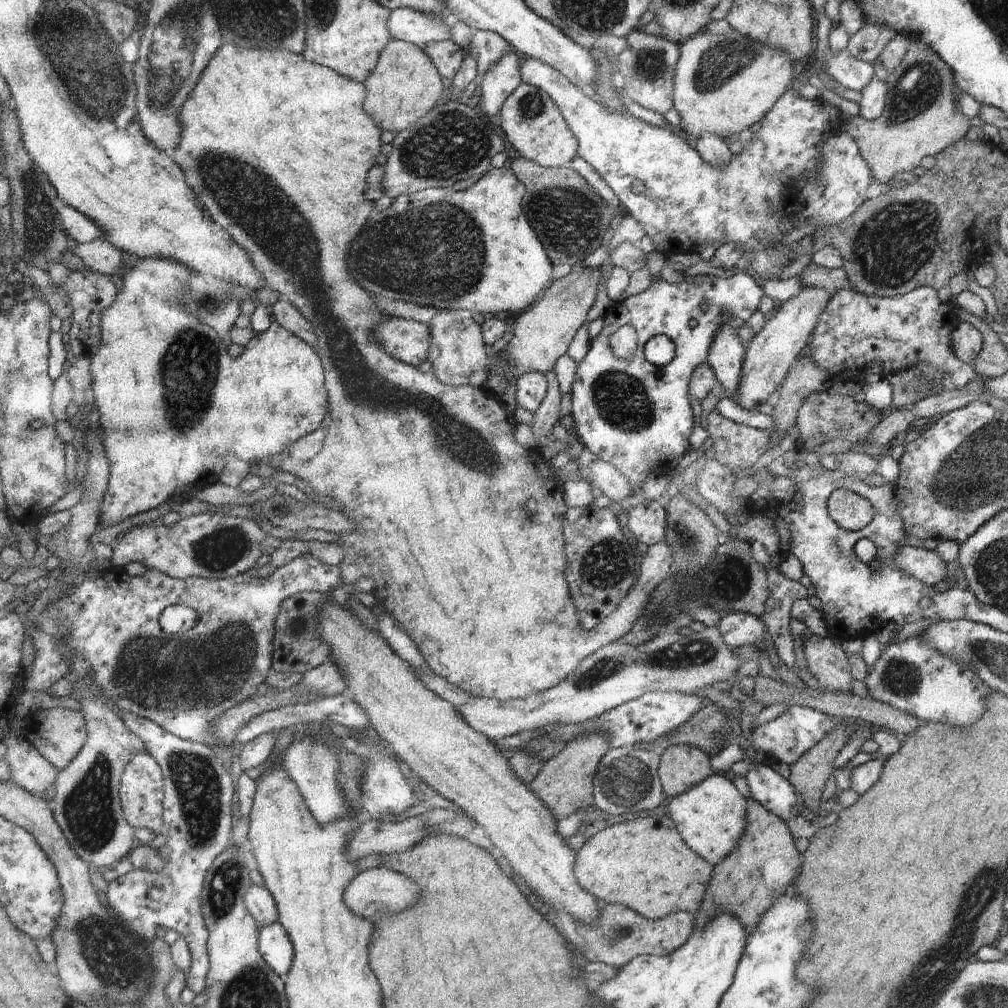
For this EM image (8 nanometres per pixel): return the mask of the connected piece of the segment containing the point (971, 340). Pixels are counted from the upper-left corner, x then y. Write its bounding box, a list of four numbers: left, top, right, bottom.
[950,320,983,364]

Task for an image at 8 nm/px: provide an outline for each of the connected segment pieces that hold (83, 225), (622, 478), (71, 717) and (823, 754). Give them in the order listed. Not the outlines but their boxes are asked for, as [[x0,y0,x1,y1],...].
[[54,196,105,243],[589,459,635,506],[24,707,89,771],[788,724,852,815]]

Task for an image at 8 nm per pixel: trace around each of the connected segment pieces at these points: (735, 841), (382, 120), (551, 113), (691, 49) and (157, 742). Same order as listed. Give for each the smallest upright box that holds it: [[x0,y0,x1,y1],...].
[[669,774,747,867],[365,41,444,133],[500,83,581,168],[675,31,803,139],[109,709,234,994]]

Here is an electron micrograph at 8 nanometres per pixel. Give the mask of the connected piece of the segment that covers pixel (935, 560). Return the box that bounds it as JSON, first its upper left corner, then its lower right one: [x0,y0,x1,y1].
[895,545,948,586]

